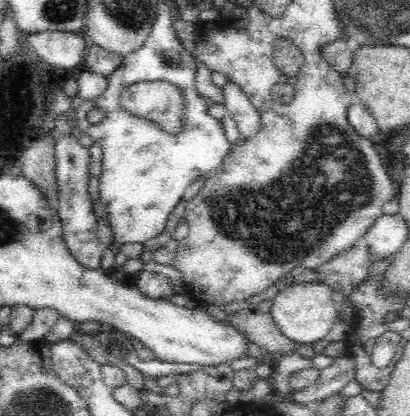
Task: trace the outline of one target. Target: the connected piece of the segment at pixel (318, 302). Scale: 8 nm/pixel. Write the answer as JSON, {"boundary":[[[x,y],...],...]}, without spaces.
{"boundary":[[[325,282],[292,283],[283,291],[277,293],[269,314],[278,329],[284,334],[284,337],[304,345],[313,344],[320,341],[320,339],[324,339],[339,317],[333,300],[332,289]]]}

